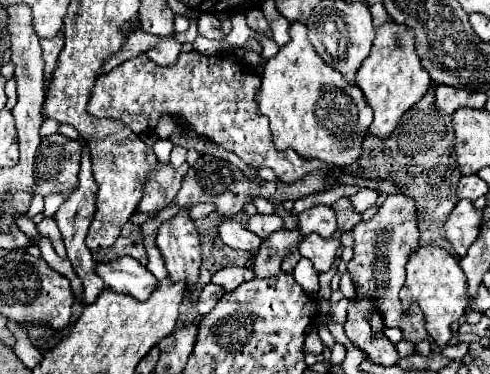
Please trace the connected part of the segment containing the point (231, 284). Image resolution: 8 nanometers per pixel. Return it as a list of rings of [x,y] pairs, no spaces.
[[[225,266],[223,270],[219,270],[219,272],[215,272],[215,274],[213,274],[211,282],[221,284],[227,292],[231,292],[231,290],[235,290],[241,282],[251,280],[251,278],[255,278],[255,274],[253,274],[251,270],[247,270],[247,268],[239,268],[239,266]]]

